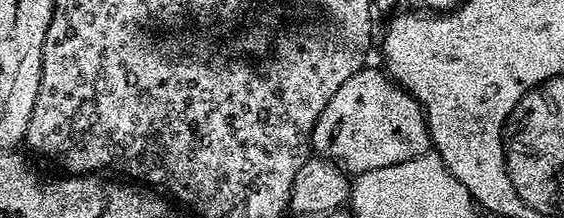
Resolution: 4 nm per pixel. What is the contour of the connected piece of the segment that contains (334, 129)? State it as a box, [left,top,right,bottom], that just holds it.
[312,66,429,174]

